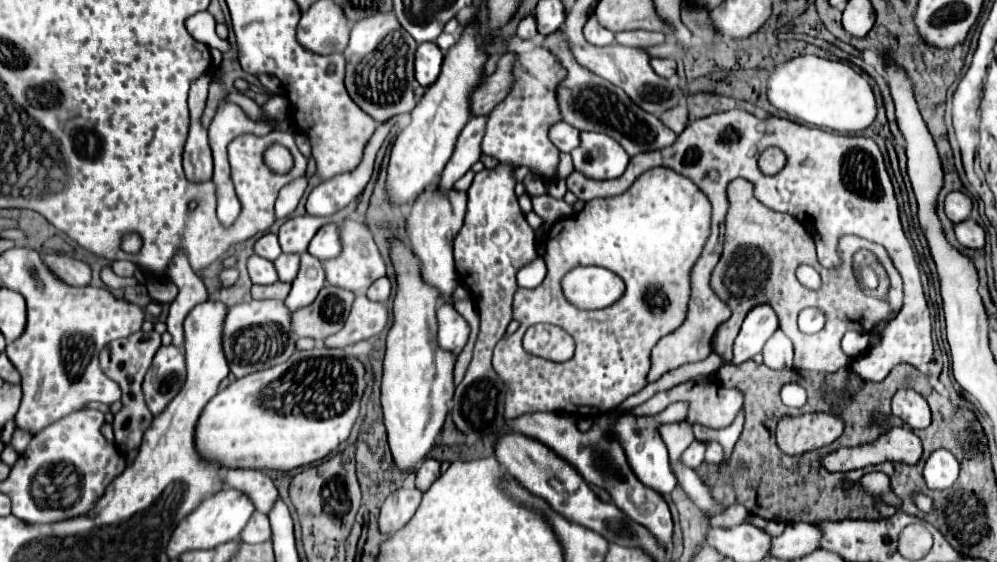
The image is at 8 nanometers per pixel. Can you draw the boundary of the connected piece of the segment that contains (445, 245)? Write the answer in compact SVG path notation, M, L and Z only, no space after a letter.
M429 187L417 197L411 209L411 217L407 221L411 247L423 263L423 279L439 289L443 301L453 301L451 295L459 283L459 275L453 263L453 239L463 227L465 213L467 213L467 191L457 189L441 191L439 187Z

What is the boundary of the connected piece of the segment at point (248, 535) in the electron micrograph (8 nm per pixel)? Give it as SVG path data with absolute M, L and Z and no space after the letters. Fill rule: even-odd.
M255 511L249 519L249 523L245 525L245 529L241 531L241 539L245 543L263 543L269 537L271 537L271 527L269 527L267 515Z

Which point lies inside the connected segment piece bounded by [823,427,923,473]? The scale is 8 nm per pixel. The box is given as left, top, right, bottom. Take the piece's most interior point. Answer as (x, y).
(899, 444)

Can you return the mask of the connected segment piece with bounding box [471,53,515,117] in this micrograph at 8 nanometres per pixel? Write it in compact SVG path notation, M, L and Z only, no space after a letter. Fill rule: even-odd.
M513 53L503 55L499 65L497 65L497 71L493 75L485 77L483 85L473 91L471 111L475 117L491 113L493 107L499 105L509 95L509 91L515 83L515 77L513 77L513 65L515 63L513 61L515 61Z

